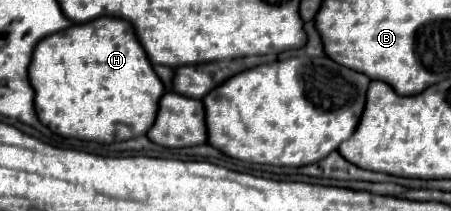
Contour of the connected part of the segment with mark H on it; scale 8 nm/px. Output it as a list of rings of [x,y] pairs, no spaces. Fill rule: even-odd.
[[[98,17],[38,41],[32,53],[32,63],[28,67],[28,79],[36,93],[34,109],[40,123],[62,137],[96,143],[116,143],[146,135],[154,123],[158,97],[164,93],[164,85],[152,69],[142,45],[138,43],[134,27],[118,17]]]

